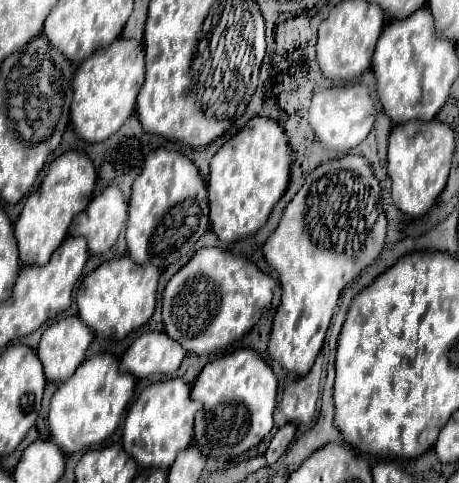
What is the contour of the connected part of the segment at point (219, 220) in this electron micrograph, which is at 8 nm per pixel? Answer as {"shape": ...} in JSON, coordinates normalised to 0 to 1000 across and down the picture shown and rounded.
{"shape":[[[551,242],[468,317],[455,358],[455,449],[481,499],[516,499],[556,487],[577,466],[630,383],[630,346],[630,292],[608,255],[582,242]]]}

